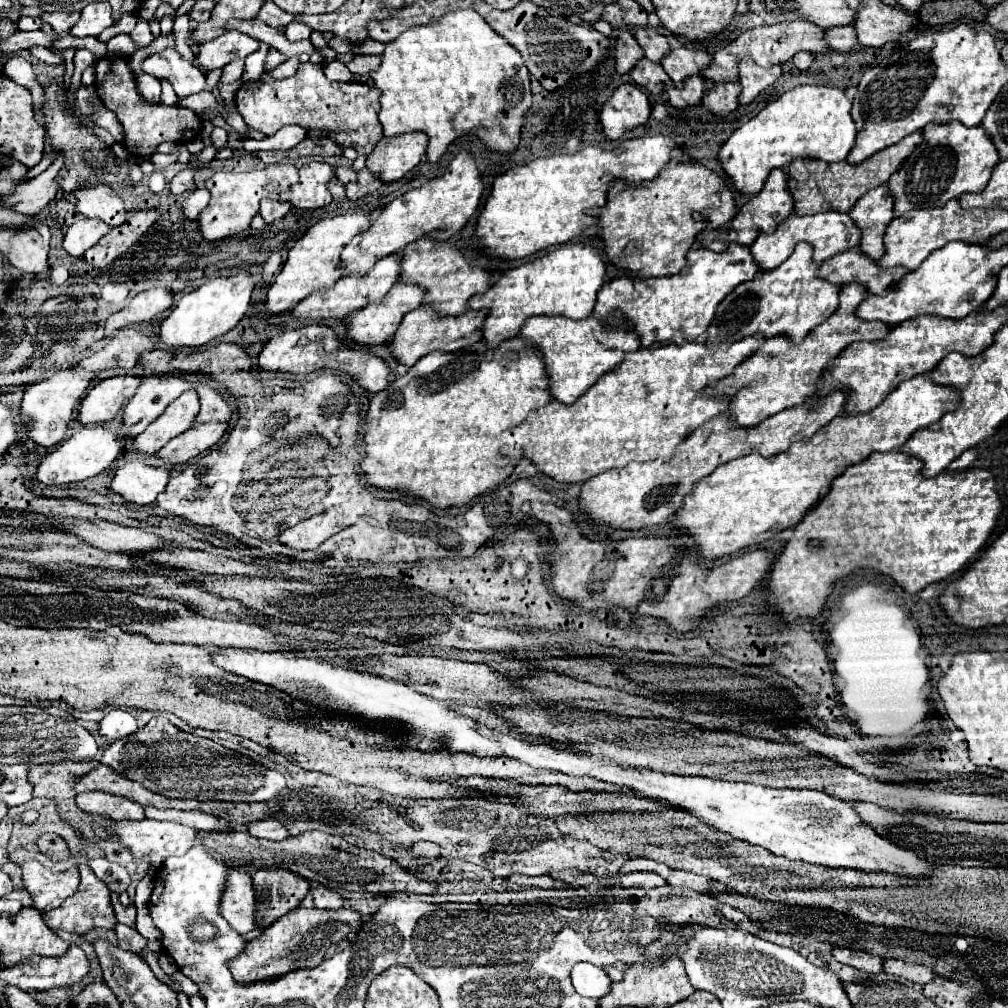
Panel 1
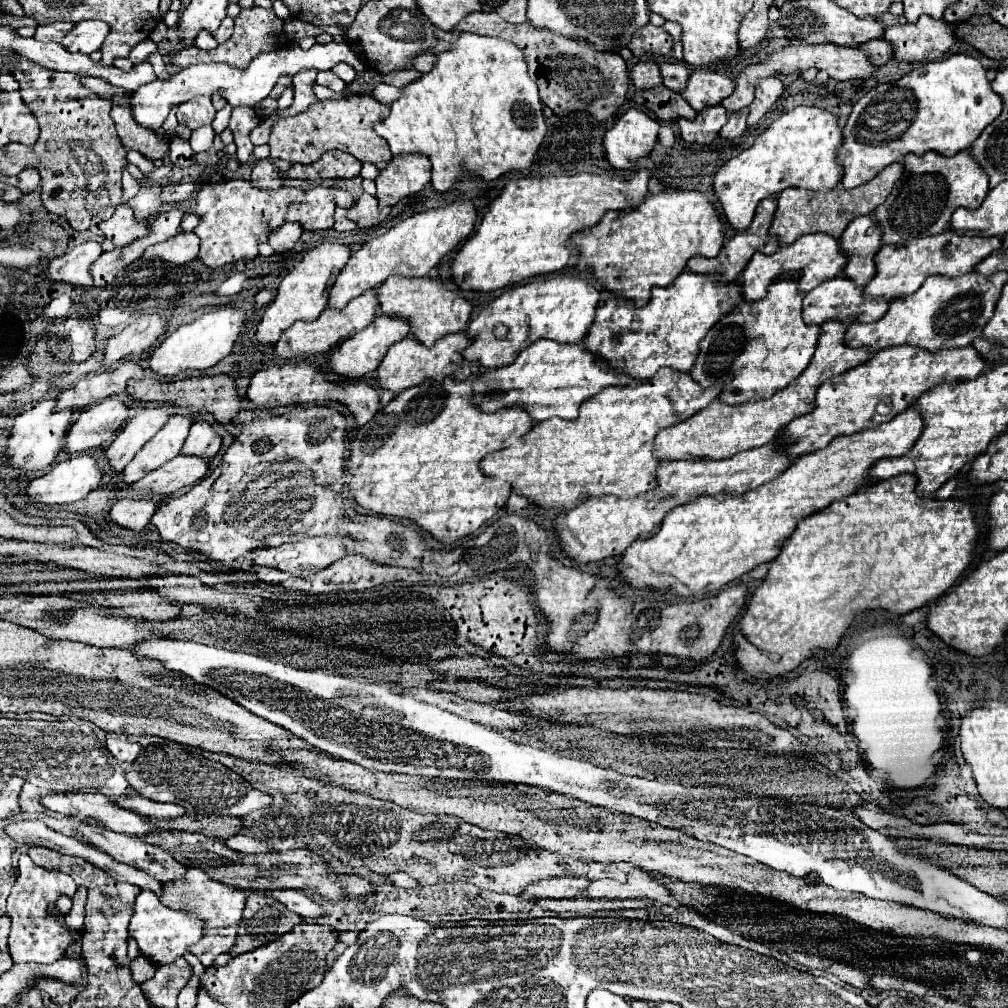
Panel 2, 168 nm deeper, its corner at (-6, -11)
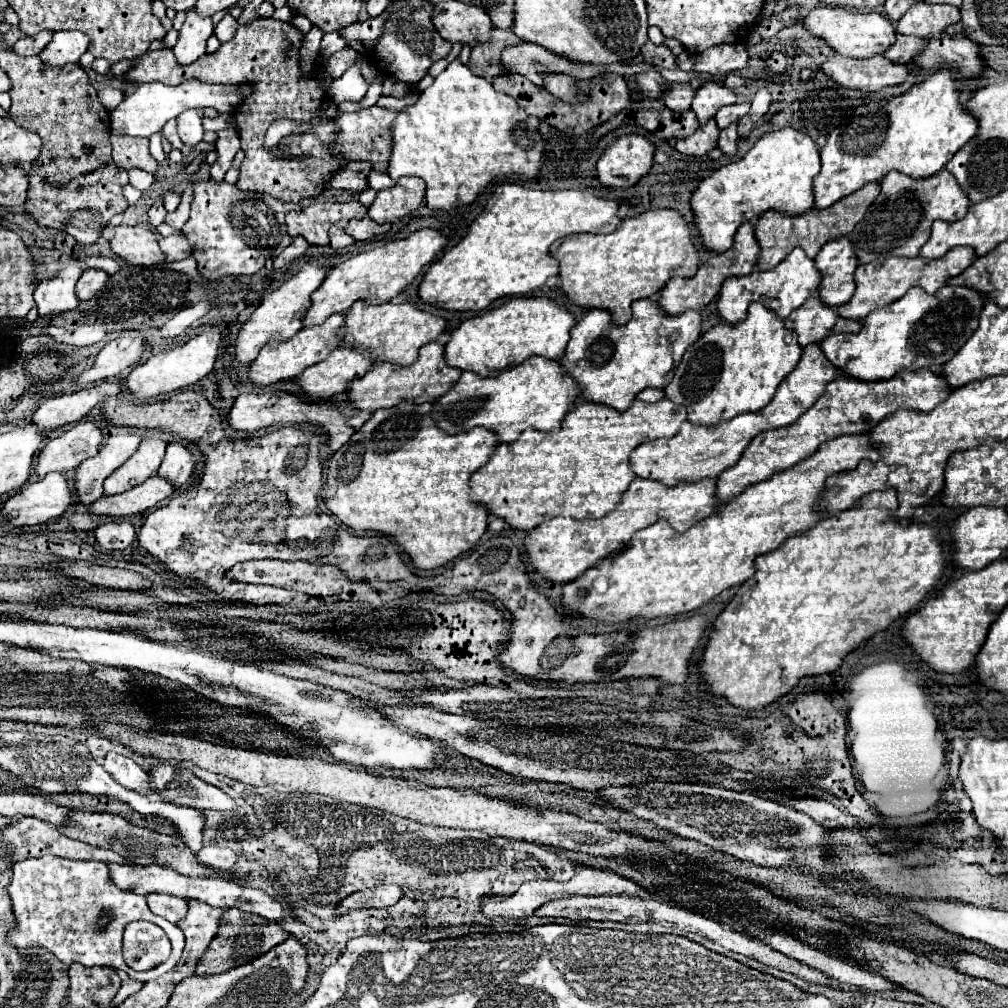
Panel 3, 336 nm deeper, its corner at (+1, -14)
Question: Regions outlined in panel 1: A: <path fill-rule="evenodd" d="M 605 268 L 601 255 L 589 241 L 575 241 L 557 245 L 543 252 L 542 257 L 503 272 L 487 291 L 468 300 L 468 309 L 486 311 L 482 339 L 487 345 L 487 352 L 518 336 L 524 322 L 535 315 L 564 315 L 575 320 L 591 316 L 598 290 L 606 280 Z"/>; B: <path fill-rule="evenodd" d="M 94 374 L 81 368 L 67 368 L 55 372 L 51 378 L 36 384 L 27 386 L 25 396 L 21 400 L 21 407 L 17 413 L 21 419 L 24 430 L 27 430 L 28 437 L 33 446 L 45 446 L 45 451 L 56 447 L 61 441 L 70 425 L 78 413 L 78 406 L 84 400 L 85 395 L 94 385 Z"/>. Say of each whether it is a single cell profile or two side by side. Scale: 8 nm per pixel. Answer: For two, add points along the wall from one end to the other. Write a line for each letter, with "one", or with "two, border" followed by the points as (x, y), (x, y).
A: one
B: one

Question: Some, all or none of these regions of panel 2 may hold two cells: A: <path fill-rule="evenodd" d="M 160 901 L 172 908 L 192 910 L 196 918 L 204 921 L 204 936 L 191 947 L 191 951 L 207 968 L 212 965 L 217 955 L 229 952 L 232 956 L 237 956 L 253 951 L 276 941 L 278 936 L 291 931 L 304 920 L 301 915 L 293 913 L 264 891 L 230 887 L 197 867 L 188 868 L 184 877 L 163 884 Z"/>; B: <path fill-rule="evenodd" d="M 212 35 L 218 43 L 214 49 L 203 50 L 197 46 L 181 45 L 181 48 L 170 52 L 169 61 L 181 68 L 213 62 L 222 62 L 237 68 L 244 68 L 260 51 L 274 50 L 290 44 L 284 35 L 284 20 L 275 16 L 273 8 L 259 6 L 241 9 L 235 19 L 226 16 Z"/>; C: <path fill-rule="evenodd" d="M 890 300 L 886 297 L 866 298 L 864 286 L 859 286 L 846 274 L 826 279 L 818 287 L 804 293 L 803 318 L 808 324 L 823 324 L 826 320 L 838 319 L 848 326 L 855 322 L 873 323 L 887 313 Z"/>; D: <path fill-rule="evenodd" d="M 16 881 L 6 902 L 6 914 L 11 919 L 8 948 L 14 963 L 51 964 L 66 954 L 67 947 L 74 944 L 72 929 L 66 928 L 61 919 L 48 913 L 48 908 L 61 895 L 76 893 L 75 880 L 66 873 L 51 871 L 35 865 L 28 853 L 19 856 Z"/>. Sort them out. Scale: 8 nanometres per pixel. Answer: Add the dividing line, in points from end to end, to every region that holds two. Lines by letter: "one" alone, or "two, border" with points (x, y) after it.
A: two, border (246, 890), (245, 905), (235, 943), (229, 951)
B: two, border (234, 19), (232, 32), (225, 40), (218, 44)
C: one
D: one

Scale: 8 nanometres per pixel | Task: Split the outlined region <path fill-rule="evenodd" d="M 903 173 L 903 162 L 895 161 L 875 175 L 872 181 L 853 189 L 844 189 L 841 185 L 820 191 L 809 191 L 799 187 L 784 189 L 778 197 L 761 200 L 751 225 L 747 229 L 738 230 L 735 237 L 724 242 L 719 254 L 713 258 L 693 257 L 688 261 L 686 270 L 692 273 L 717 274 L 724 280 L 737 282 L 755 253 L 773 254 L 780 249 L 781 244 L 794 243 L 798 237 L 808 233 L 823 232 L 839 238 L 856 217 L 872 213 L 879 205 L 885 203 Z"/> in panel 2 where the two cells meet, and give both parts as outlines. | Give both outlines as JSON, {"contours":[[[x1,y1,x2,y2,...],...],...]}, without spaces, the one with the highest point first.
{"contours":[[[895,161,875,175,872,181,853,189,844,189,841,185,834,187,834,189,820,191,809,191,799,187,784,189,777,197,777,207,770,233,778,237,780,244,794,243,798,237,808,233,823,232,839,238,856,217,872,213,879,205,885,203,903,173,903,162]],[[767,197,759,202,759,206,756,208,754,219,747,227,747,229,738,230,735,237,731,237,728,241,724,242,722,249,713,258,706,258,702,256,696,256,690,259,687,263,686,270,692,271,692,273,700,274,717,274,722,276,724,280,731,282,737,282,741,278,741,273,749,260,755,253,764,253,764,255,770,255,778,251,781,247,778,237,770,233,771,223,773,222,774,213,777,207,777,197]]]}

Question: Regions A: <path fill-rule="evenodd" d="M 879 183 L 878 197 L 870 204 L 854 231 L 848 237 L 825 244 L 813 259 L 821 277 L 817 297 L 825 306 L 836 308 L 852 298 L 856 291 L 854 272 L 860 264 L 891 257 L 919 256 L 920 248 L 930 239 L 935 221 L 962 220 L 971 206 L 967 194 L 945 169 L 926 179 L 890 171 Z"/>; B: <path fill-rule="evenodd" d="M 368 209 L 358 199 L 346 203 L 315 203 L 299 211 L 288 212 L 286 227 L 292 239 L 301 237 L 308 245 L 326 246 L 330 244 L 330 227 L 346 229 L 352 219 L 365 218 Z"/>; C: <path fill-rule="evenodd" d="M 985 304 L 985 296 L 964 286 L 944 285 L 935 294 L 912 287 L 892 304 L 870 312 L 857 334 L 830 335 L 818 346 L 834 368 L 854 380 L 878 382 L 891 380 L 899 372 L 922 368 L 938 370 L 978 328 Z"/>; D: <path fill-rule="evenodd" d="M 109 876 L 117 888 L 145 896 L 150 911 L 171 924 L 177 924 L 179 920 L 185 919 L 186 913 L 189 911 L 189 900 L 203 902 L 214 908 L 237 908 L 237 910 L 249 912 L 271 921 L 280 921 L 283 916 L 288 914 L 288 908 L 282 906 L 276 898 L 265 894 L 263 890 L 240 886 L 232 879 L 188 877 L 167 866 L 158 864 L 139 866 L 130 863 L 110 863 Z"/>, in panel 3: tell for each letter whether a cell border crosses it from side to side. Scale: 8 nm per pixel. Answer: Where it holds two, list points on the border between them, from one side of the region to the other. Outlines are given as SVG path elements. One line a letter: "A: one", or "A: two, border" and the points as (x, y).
A: two, border (847, 237), (851, 243), (854, 258), (859, 264)
B: one
C: one
D: two, border (145, 896), (148, 893), (157, 892), (189, 899)

